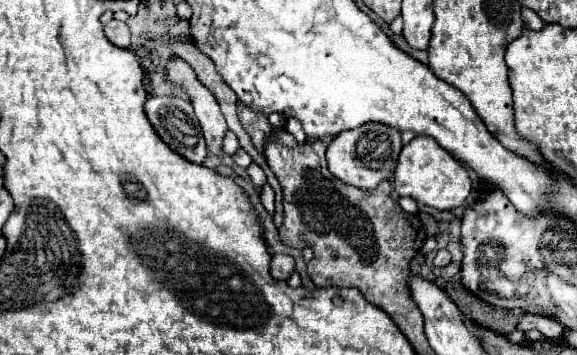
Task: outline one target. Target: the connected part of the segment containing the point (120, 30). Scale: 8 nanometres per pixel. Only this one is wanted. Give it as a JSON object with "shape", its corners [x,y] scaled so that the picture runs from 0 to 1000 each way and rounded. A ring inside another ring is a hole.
{"shape":[[[196,54],[192,65],[182,70],[182,99],[185,99],[185,110],[189,110],[196,127],[213,132],[213,138],[224,138],[227,87],[224,87],[224,70],[220,70],[220,65]]]}

